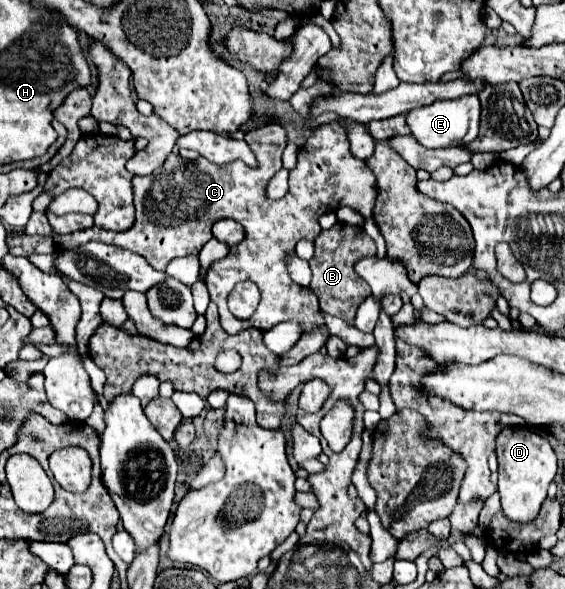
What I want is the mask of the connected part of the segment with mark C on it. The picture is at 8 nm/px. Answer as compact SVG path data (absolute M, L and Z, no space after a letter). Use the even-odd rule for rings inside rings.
M326 123L320 125L300 149L298 165L290 171L288 193L282 199L270 199L266 195L266 185L282 169L282 151L286 143L284 129L280 125L264 125L248 131L244 139L256 155L256 167L248 167L244 161L216 165L204 157L198 157L196 161L184 161L172 153L154 173L132 179L136 207L136 221L132 229L114 233L100 227L90 227L88 231L56 235L54 245L58 249L76 249L88 241L102 241L106 245L116 245L120 249L138 253L154 269L164 271L166 263L176 257L186 257L192 253L198 255L202 245L210 239L212 225L218 219L230 217L244 227L246 237L242 243L230 247L224 259L214 261L206 277L206 287L210 291L210 299L218 305L224 331L232 335L250 327L268 331L284 319L300 319L304 331L324 325L324 319L318 313L318 299L314 291L306 291L306 287L298 287L290 279L288 255L294 253L294 247L300 239L316 241L320 235L320 215L326 211L336 211L340 203L344 203L344 197L348 207L358 211L364 219L370 219L376 199L374 175L364 161L350 153L346 129L340 123ZM246 279L256 281L262 301L250 319L240 321L228 311L226 299L234 285Z

